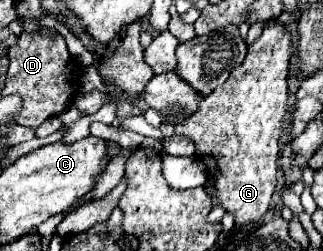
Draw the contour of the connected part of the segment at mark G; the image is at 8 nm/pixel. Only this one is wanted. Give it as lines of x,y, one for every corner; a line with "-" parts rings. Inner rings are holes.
265,24
265,30
263,34
249,46
249,52
243,60
243,64
239,64
231,76
227,78
225,84
221,84
219,88
215,88
201,104
199,112
195,116
191,116
191,120
185,120
183,124
177,124
175,126
175,134
179,136
185,136
185,138
191,138
195,142
195,150
197,150
197,156
201,156
203,164
205,164
205,170
207,170
207,176
209,180
213,182
213,188
215,188
215,194
213,194
213,204
219,204
223,206
233,218
235,218
235,224
237,226
243,226
247,222
257,222
261,220
261,216
267,212
269,208
269,202
271,202
271,196
273,196
273,190
275,190
275,184
277,184
277,154
279,154
279,138
283,136
283,118
287,114
287,72
289,72
289,56
291,56
291,34
279,26
279,24

